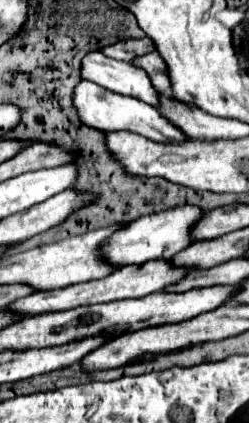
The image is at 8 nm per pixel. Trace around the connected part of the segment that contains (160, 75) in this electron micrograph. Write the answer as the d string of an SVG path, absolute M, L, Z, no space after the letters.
M151 52L149 56L139 56L137 60L133 60L133 66L149 72L149 78L153 80L153 88L157 88L157 92L165 92L171 94L171 86L169 86L169 76L167 76L167 66L161 60L161 56L157 56L157 52Z

